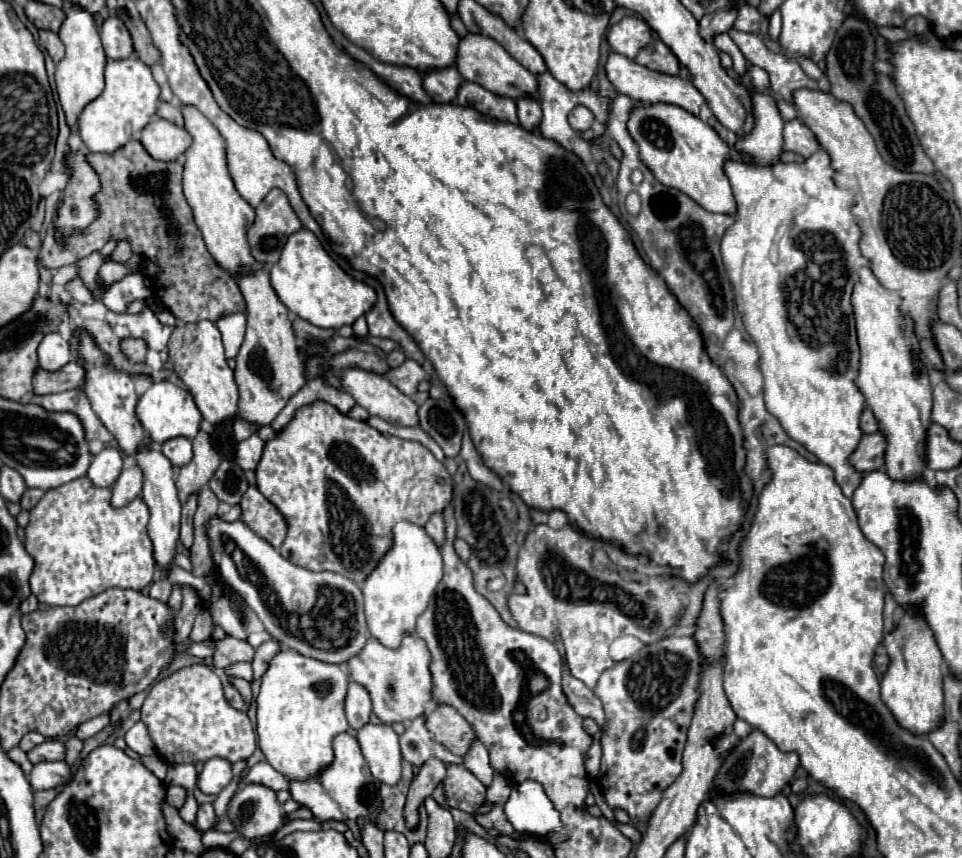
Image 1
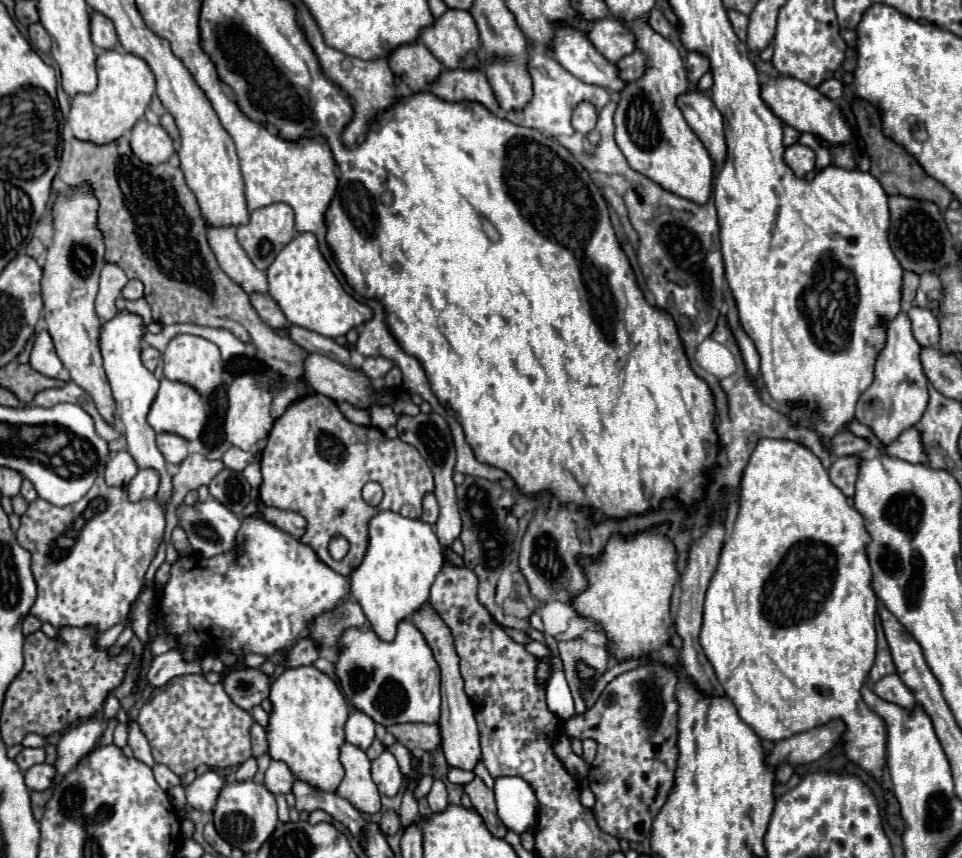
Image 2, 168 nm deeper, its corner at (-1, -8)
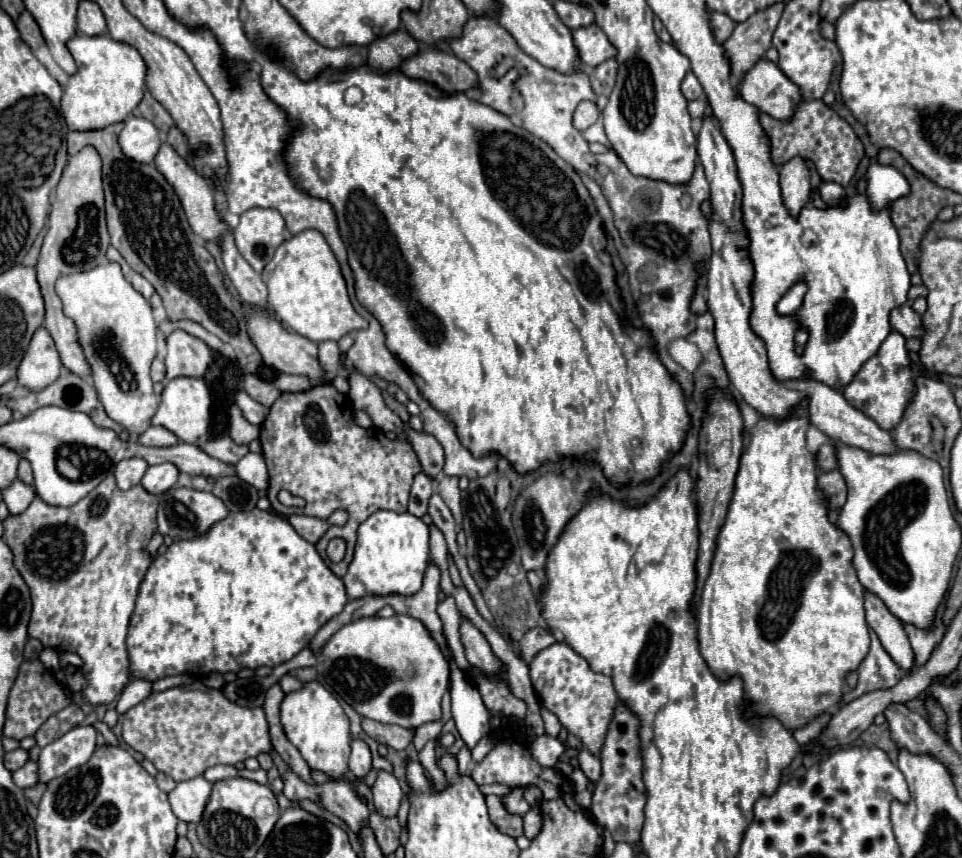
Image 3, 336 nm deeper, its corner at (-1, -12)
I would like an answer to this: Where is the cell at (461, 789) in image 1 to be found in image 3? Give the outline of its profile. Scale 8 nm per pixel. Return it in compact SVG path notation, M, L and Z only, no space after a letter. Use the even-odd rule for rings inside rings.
M486 796L486 804L488 804L490 820L500 828L500 832L504 832L504 834L508 834L512 838L518 838L518 836L524 834L524 830L522 830L522 824L524 824L522 816L510 814L504 808L500 796Z

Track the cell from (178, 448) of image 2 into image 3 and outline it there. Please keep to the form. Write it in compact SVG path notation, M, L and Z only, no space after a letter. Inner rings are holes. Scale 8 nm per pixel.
M148 426L148 428L136 438L136 442L142 444L142 446L172 446L172 444L178 444L178 438L172 436L172 432L168 432L166 428Z

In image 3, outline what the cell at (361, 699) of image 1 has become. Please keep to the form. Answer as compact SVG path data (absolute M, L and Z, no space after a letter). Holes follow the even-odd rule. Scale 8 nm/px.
M352 740L352 752L350 752L350 758L348 758L348 768L354 774L354 778L358 778L358 780L362 780L370 772L372 756L370 756L366 742Z

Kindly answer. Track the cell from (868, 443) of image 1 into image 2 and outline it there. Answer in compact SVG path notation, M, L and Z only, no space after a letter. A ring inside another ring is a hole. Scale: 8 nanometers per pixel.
M844 456L836 458L830 466L830 480L834 486L838 486L848 498L854 496L854 484L858 478L860 468L860 456Z

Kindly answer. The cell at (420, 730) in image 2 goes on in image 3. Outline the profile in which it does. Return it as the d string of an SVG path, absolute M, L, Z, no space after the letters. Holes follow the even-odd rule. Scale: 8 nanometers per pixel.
M368 718L362 720L362 730L370 738L374 738L378 744L386 744L396 750L404 750L414 738L414 734L408 728L402 728L396 724L382 724L382 722L368 720Z

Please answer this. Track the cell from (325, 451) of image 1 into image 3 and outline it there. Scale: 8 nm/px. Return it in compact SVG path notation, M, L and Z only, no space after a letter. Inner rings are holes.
M320 384L306 392L282 392L260 426L260 444L270 474L268 498L274 512L284 516L306 514L322 520L340 508L348 512L348 522L344 526L330 526L316 544L322 560L340 578L352 560L358 526L382 508L404 512L408 508L412 476L422 470L414 450L404 440L388 440L380 428L360 428L354 422L350 398L330 384ZM280 490L300 496L306 502L304 508L284 506L278 500ZM332 538L346 542L346 556L338 564L326 556L326 546Z

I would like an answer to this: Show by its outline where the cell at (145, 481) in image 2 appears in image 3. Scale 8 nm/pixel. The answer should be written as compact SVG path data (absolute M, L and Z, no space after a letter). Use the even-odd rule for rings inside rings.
M170 462L150 466L142 478L142 486L152 494L160 494L174 486L174 482L178 480L178 474L180 470Z

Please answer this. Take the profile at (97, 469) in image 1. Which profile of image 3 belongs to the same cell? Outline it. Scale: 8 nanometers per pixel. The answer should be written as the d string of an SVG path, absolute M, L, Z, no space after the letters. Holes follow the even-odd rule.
M128 458L128 460L122 460L118 466L116 466L116 484L120 490L128 490L132 488L134 484L140 484L144 472L148 468L148 462L146 460L140 460L140 458Z

